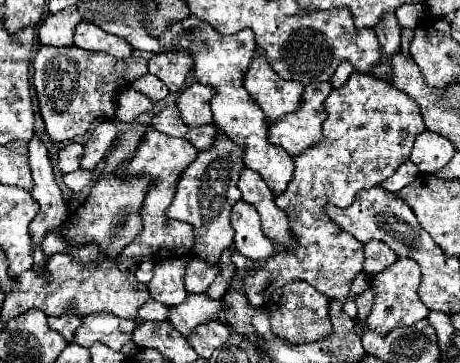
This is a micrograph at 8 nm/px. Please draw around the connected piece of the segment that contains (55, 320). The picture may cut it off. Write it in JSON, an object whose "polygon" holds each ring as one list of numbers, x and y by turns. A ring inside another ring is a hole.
{"polygon":[[59,315,59,317,47,317,47,323,53,331,61,333,67,341,73,339,75,335,75,329,79,327,79,317,77,315]]}

